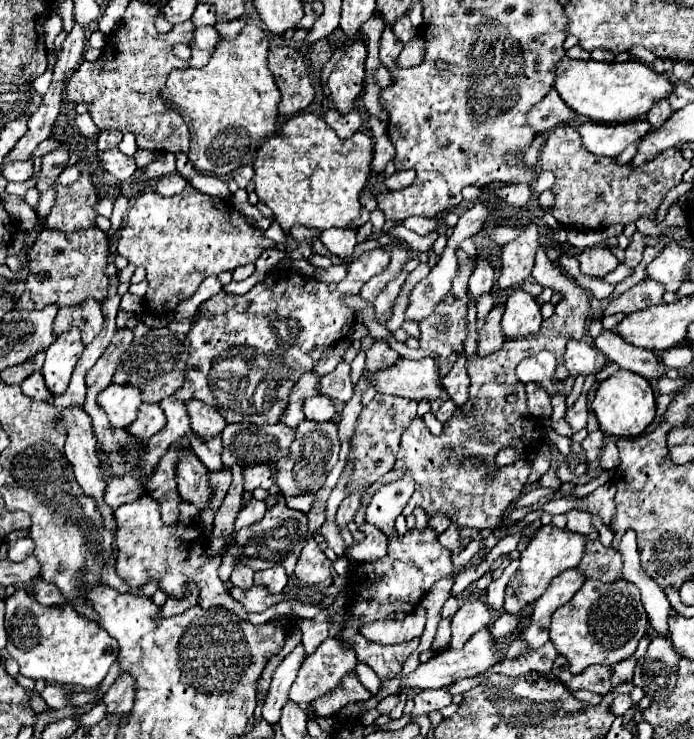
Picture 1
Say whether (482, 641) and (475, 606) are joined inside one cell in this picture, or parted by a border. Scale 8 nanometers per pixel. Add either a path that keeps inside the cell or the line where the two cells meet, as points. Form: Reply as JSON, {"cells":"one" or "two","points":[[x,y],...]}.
{"cells":"two","points":[[449,648],[455,650],[463,649],[464,645],[476,633],[478,633],[478,631],[481,631],[484,627],[490,625]]}

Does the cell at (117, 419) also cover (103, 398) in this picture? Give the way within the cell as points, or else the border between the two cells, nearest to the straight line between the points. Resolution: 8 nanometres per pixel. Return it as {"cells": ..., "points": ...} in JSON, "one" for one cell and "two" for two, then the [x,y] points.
{"cells":"one","points":[[121,414]]}

